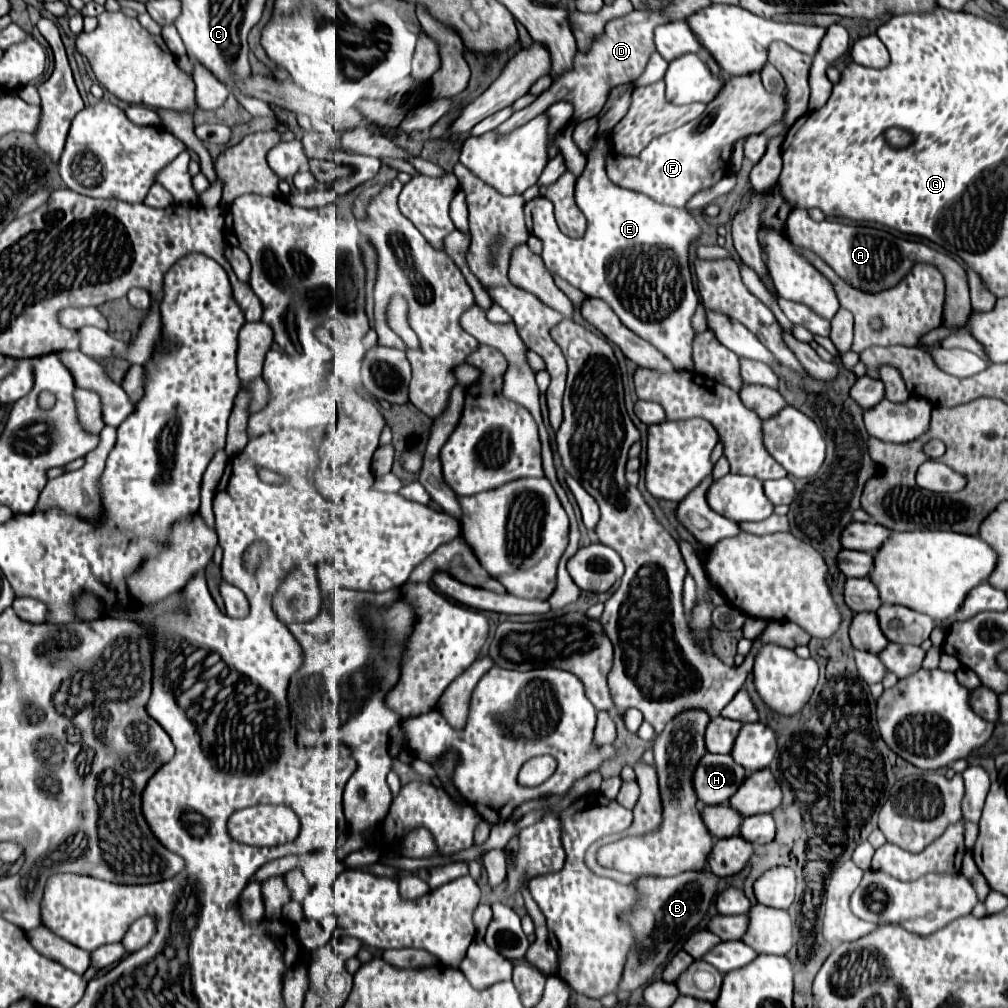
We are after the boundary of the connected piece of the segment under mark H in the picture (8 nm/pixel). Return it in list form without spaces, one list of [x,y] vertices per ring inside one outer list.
[[[704,755],[696,775],[694,789],[702,805],[722,805],[738,791],[748,773],[742,765],[734,763],[732,755]]]

